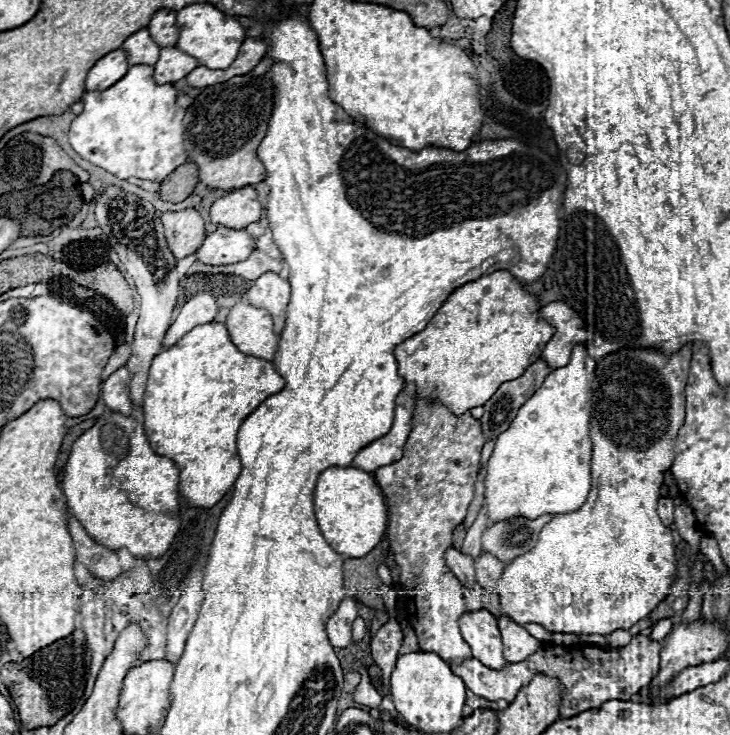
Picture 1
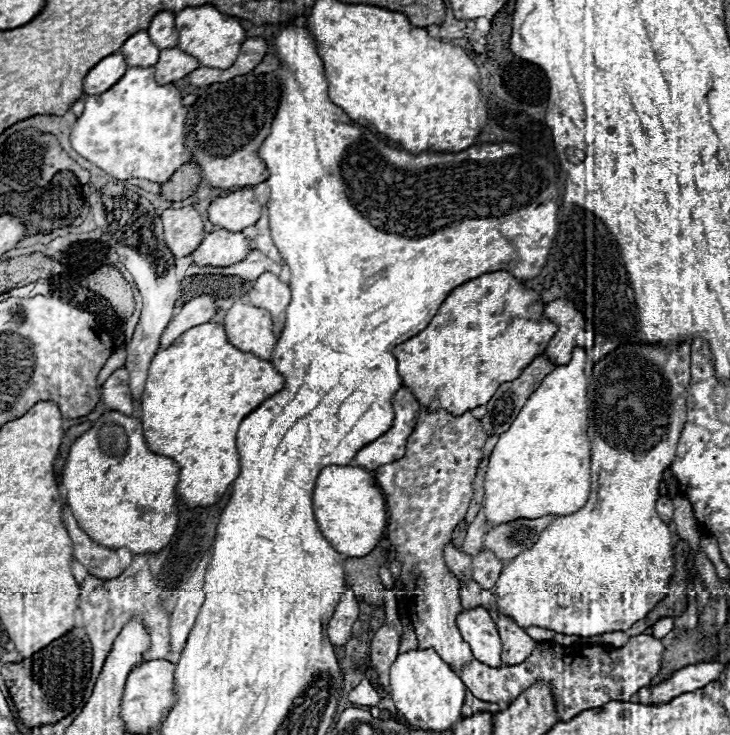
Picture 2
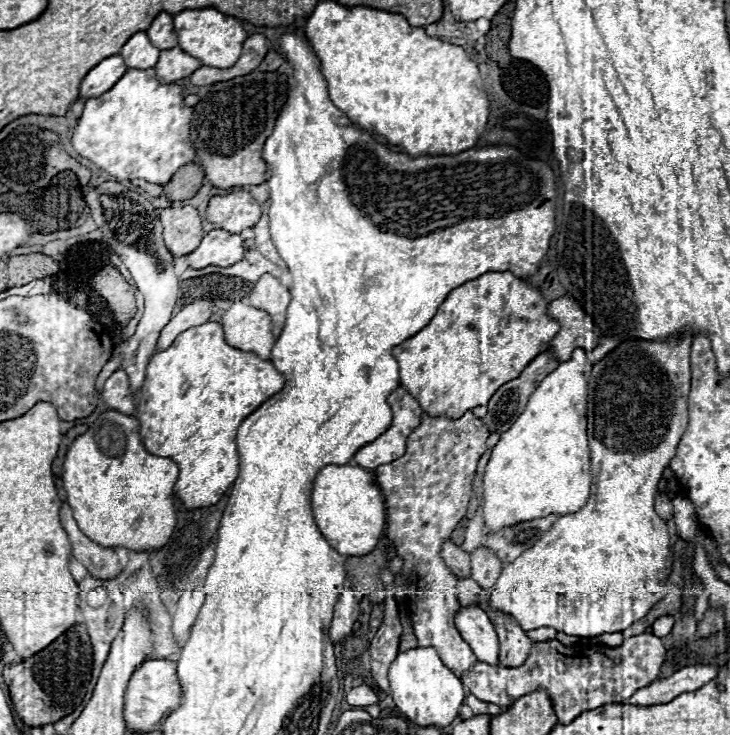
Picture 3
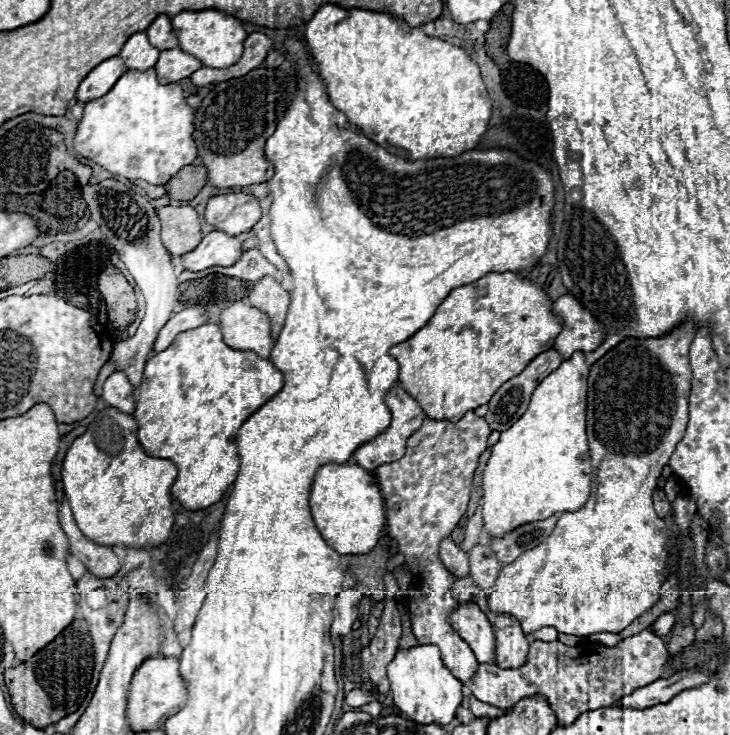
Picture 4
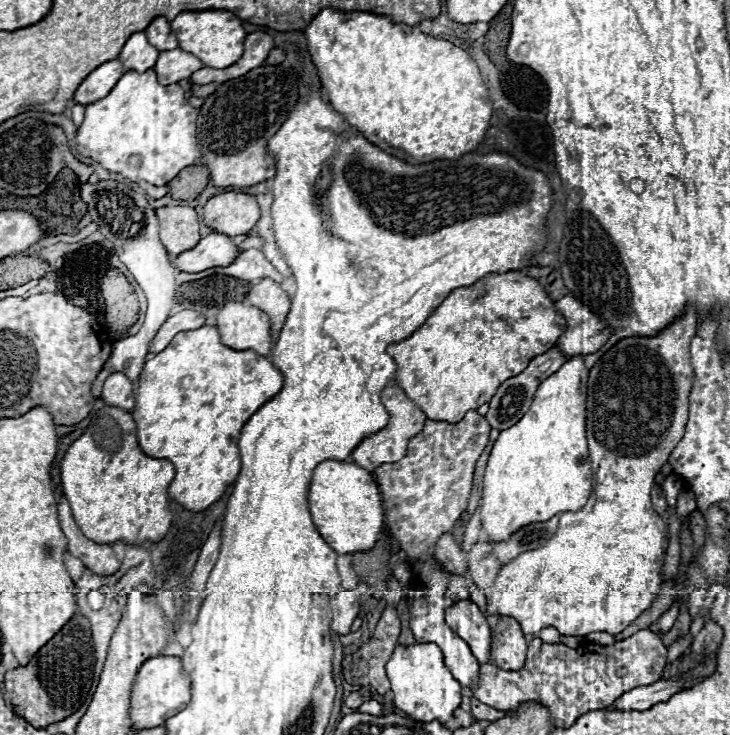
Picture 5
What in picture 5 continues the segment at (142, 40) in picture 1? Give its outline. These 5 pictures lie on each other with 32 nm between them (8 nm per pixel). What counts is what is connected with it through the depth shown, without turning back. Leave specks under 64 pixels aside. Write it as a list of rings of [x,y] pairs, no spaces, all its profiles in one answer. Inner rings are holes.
[[[136,32],[126,40],[118,60],[124,64],[126,70],[134,70],[134,72],[142,74],[156,64],[158,54],[160,54],[160,50],[156,50],[152,44],[148,44],[144,32]]]

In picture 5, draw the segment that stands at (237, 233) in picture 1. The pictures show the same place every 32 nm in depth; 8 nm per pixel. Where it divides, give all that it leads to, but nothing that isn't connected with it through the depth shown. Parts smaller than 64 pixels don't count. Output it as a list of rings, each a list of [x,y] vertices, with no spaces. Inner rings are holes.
[[[212,232],[206,238],[202,238],[192,250],[186,250],[178,254],[172,260],[172,266],[180,272],[196,274],[208,268],[216,266],[228,266],[238,256],[238,246],[232,242],[232,238]]]

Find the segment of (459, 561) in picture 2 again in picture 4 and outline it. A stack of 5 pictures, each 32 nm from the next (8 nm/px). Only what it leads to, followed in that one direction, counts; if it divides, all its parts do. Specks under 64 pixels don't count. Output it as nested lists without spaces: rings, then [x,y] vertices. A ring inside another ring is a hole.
[[[448,536],[440,542],[438,548],[438,558],[444,562],[444,566],[456,576],[456,578],[464,578],[468,576],[470,564],[468,564],[468,554],[460,550],[460,546]]]

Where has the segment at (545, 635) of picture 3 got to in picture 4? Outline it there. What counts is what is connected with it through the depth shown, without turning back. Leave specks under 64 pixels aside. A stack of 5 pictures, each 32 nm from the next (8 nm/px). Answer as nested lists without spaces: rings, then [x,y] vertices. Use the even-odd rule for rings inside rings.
[[[540,628],[538,632],[530,634],[532,640],[542,640],[542,642],[556,642],[558,640],[558,632],[554,628]]]

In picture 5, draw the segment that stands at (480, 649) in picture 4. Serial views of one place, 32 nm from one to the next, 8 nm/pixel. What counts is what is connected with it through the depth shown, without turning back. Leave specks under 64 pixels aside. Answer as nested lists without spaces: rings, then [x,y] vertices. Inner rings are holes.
[[[456,600],[446,610],[446,624],[470,646],[472,654],[486,662],[490,654],[490,626],[478,606],[470,600]]]

